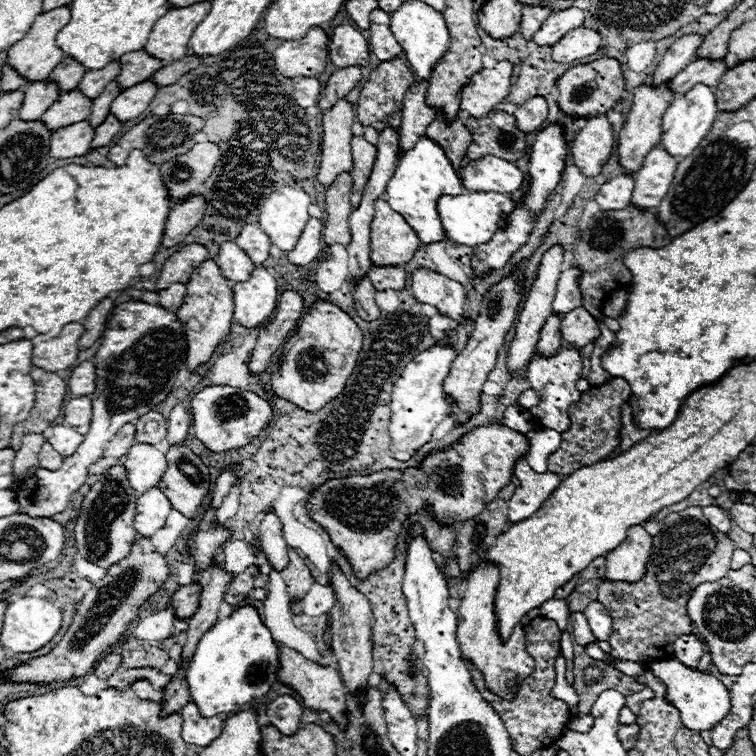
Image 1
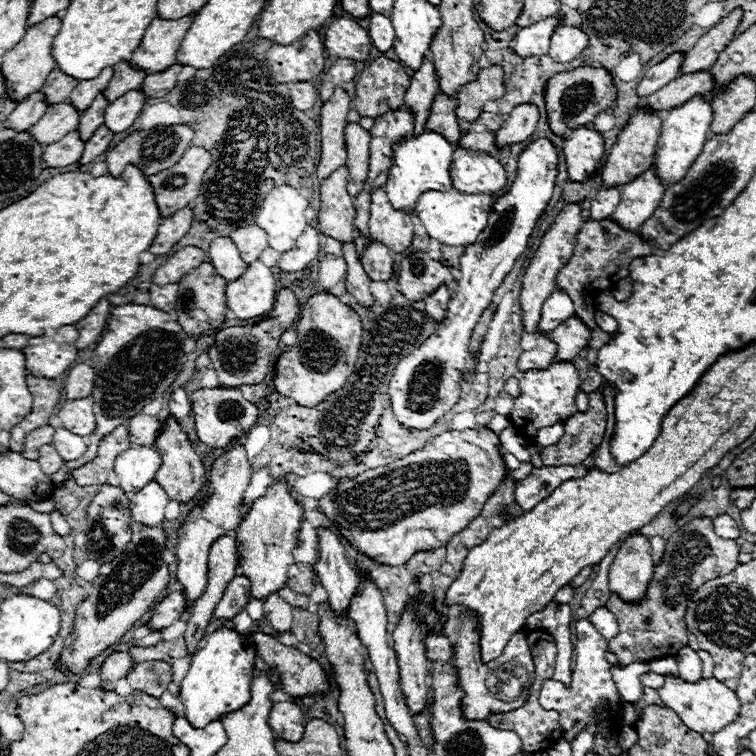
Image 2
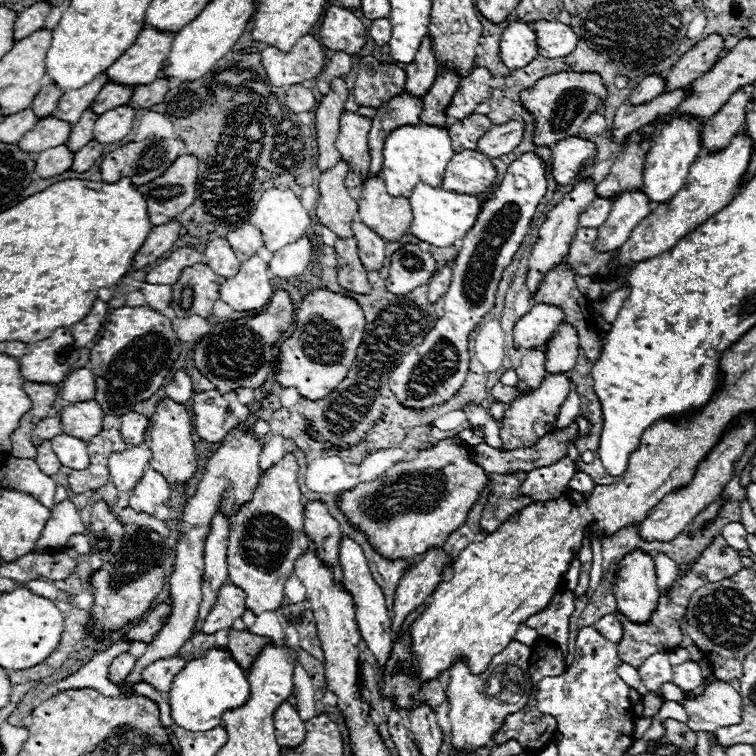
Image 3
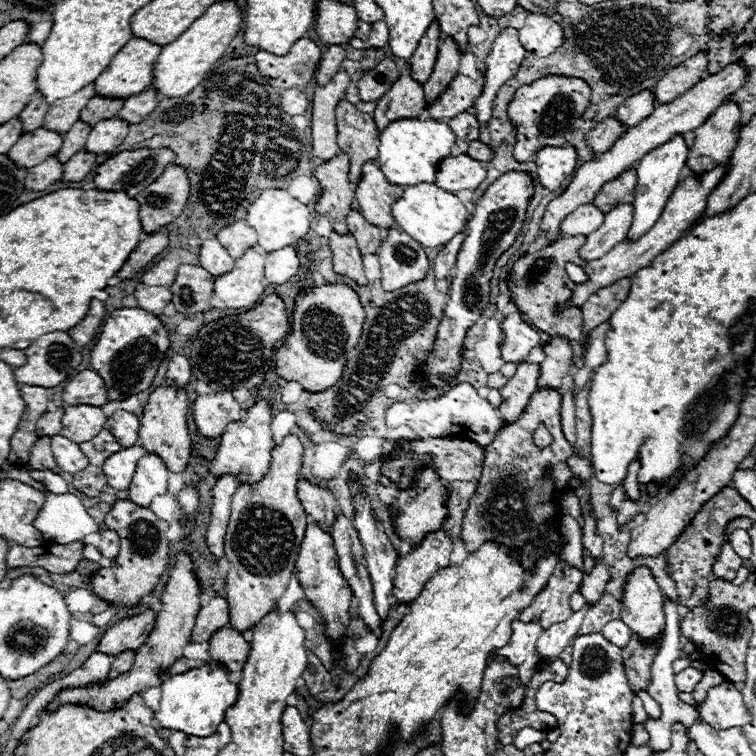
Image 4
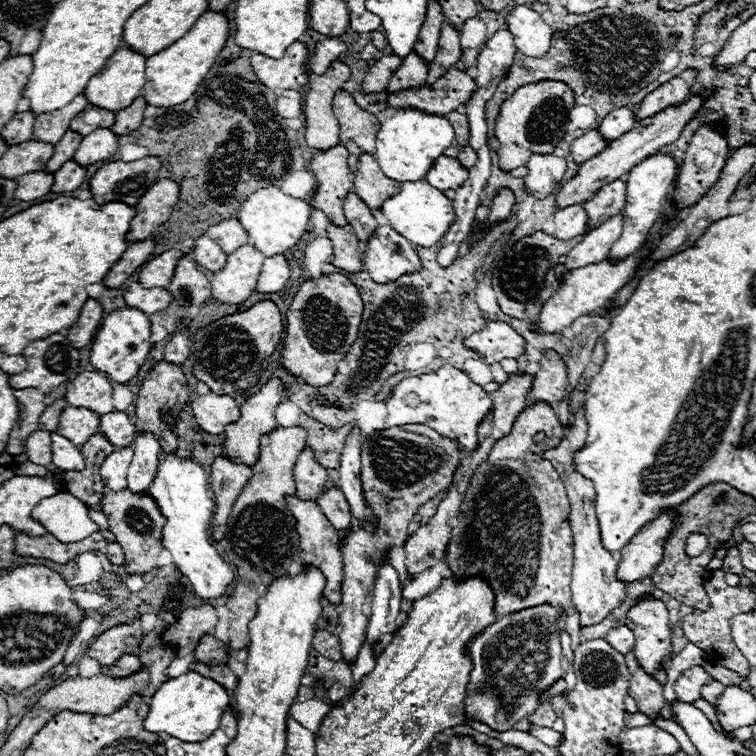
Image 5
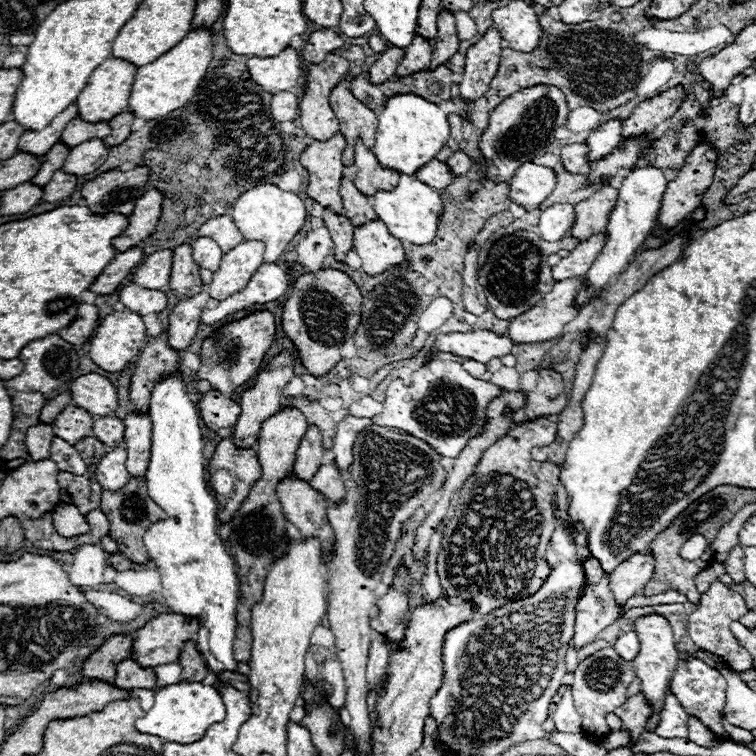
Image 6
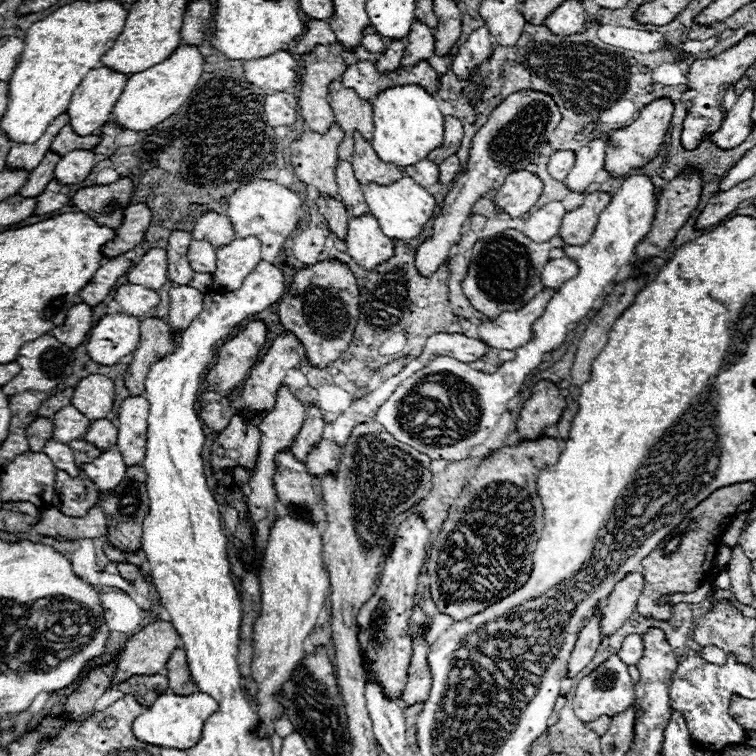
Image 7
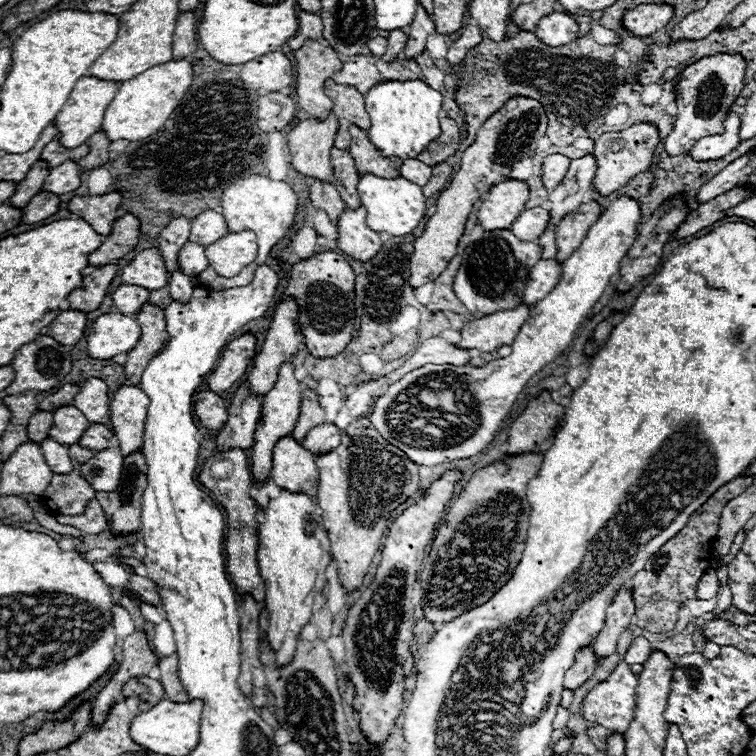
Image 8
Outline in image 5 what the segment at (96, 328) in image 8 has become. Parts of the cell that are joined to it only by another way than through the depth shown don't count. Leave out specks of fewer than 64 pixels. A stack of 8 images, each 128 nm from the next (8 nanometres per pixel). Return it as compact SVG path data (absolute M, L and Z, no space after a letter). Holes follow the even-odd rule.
M120 308L120 310L110 312L102 320L100 330L96 332L94 342L92 342L90 362L96 370L110 374L110 378L114 382L126 384L138 374L138 370L144 364L150 350L152 350L152 344L150 344L150 320L148 320L148 316L140 310L134 310L134 308Z

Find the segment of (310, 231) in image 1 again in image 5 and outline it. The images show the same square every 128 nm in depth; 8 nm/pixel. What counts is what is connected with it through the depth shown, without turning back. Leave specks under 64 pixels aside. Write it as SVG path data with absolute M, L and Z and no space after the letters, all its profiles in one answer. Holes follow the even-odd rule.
M282 254L266 258L262 264L262 272L258 276L258 282L256 282L256 292L276 294L286 286L288 278L290 278L290 268L288 268L288 262L284 260Z

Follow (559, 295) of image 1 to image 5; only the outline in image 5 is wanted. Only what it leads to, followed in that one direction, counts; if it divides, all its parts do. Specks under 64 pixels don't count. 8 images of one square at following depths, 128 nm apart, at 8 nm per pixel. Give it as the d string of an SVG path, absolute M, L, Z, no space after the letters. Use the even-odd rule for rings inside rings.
M488 322L484 330L464 338L464 346L478 352L486 364L494 364L524 354L526 342L506 322Z

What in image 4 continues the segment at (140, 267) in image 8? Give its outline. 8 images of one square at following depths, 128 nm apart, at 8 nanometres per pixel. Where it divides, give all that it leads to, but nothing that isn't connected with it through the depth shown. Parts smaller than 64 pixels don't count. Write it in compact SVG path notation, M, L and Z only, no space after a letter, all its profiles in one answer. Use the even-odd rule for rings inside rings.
M174 248L162 260L158 260L154 266L150 266L142 274L142 282L148 284L148 286L166 286L166 288L170 288L172 282L176 280L176 270L182 264L198 264L198 256L184 250L184 248Z

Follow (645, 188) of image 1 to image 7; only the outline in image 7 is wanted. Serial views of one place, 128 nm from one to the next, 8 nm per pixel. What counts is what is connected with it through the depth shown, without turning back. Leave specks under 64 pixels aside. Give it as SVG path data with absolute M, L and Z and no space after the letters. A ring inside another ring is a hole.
M570 258L550 260L548 266L544 266L540 280L544 282L544 288L560 288L568 278L574 278L578 272L578 266Z

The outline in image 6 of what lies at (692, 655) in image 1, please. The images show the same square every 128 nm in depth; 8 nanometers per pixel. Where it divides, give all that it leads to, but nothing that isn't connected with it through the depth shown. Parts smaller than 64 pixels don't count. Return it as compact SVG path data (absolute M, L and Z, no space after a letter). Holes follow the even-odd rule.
M688 658L674 672L672 682L670 682L670 692L684 706L686 714L698 718L704 726L708 726L716 734L716 738L726 738L728 736L724 726L722 726L724 704L726 704L726 680L724 680L724 676L716 668L708 666L706 662L702 662L698 658Z

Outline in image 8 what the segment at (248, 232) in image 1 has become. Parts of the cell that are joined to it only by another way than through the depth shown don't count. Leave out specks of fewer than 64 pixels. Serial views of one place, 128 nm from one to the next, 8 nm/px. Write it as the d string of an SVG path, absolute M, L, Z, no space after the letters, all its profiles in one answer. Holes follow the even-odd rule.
M204 210L192 220L190 242L200 242L202 246L208 246L208 242L216 242L216 238L222 238L224 234L228 234L226 220L214 210Z

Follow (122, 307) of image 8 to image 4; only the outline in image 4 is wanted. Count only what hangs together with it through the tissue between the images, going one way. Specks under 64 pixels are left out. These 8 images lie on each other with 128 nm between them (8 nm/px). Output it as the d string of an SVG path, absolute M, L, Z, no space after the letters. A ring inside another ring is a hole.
M138 284L136 290L134 290L134 296L138 300L138 308L142 308L146 312L152 312L156 316L172 300L170 290L164 288L164 286L144 286L144 284Z

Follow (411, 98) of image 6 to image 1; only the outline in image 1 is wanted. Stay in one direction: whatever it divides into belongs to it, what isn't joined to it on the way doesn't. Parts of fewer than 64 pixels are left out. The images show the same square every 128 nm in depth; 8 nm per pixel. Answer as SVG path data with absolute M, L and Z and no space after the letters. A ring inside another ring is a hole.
M426 136L420 138L412 150L402 154L402 158L394 170L394 176L390 178L388 188L386 188L388 204L392 206L392 210L402 214L406 218L406 222L418 232L422 244L446 240L438 212L436 212L436 200L442 194L464 194L464 192L466 190L464 190L456 170L452 168L450 160L446 158L444 150Z

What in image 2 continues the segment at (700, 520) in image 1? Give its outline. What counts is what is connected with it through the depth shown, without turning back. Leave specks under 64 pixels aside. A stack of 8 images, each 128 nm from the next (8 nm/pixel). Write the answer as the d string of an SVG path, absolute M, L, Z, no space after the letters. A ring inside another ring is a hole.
M708 518L692 520L682 526L670 540L666 540L664 562L654 570L654 578L648 586L646 598L640 604L626 604L616 594L608 600L608 610L616 614L620 632L610 640L610 652L616 654L622 666L632 662L648 662L664 656L674 656L684 644L688 644L688 628L684 622L686 600L692 598L694 590L714 578L726 576L736 570L738 562L738 546L734 540L724 540L716 536L714 526ZM648 648L660 648L664 652L652 652Z

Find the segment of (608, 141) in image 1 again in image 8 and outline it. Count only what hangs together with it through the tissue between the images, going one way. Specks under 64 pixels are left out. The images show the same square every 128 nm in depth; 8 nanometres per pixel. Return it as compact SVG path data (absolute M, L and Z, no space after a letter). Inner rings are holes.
M520 180L494 184L482 198L478 208L478 224L484 230L508 230L524 210L528 196L530 190Z

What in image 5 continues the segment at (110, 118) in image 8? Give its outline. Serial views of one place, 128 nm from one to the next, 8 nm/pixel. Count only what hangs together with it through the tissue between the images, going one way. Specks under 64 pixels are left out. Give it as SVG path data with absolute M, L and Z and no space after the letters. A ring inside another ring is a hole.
M208 10L206 14L202 14L202 18L196 20L196 24L192 26L192 30L188 30L188 34L184 34L180 40L176 40L166 50L150 56L146 60L146 72L144 72L146 82L144 82L144 90L142 90L146 104L158 106L158 108L168 108L168 106L186 102L196 92L196 88L200 86L200 82L204 80L204 76L212 68L212 64L216 62L220 50L226 44L226 38L228 38L226 16L222 12Z

